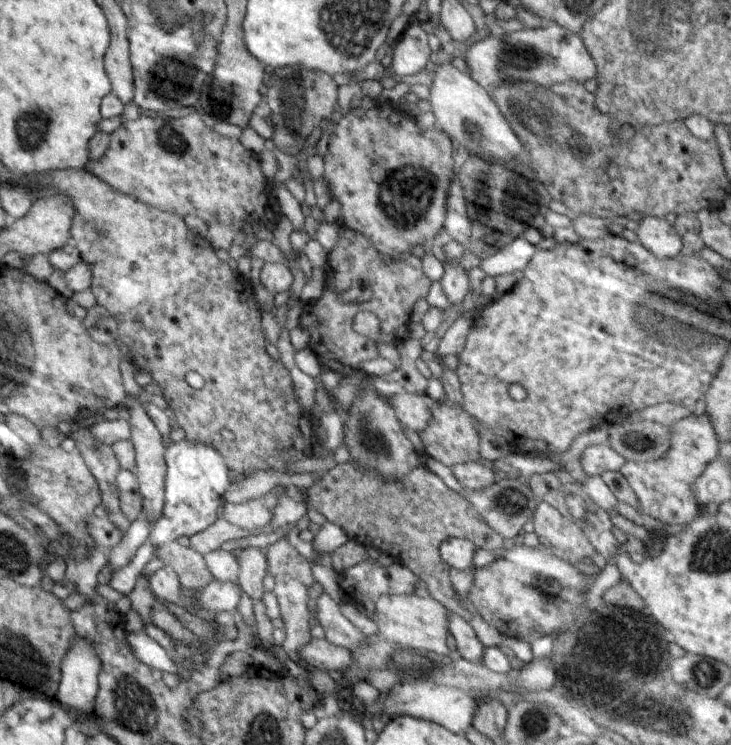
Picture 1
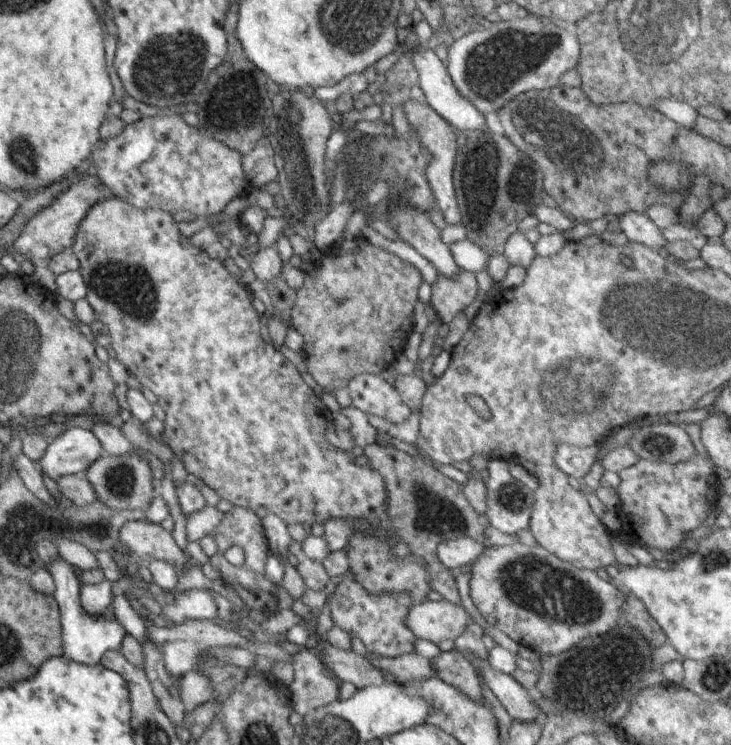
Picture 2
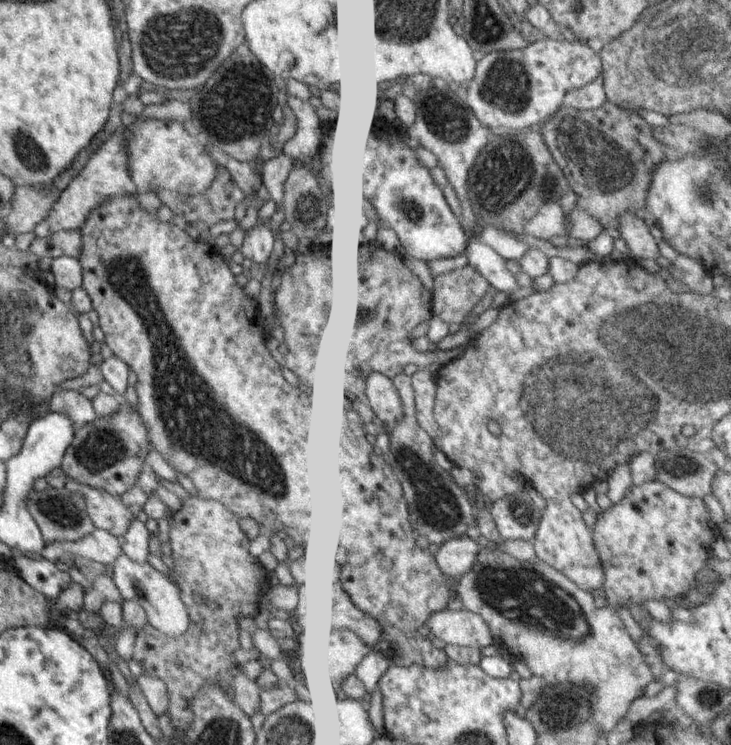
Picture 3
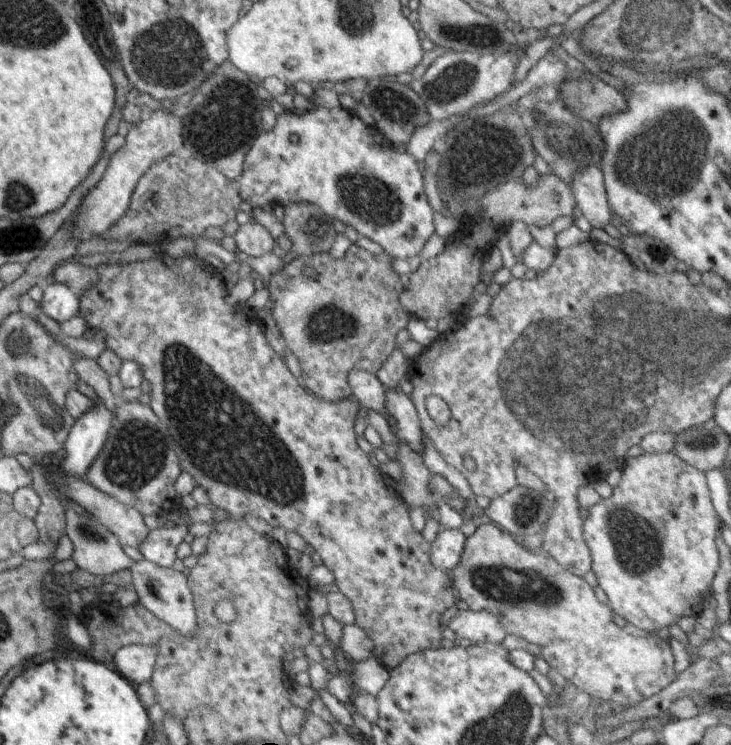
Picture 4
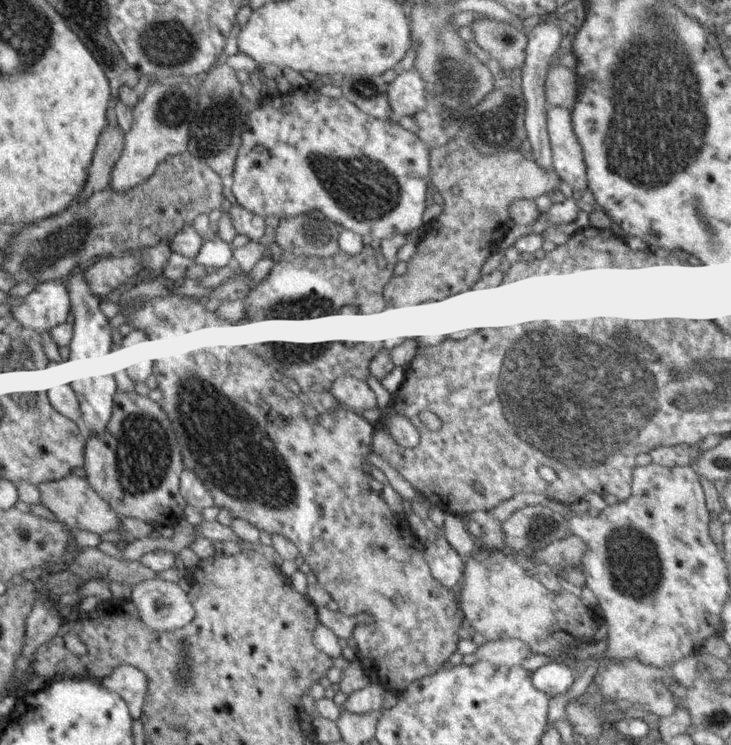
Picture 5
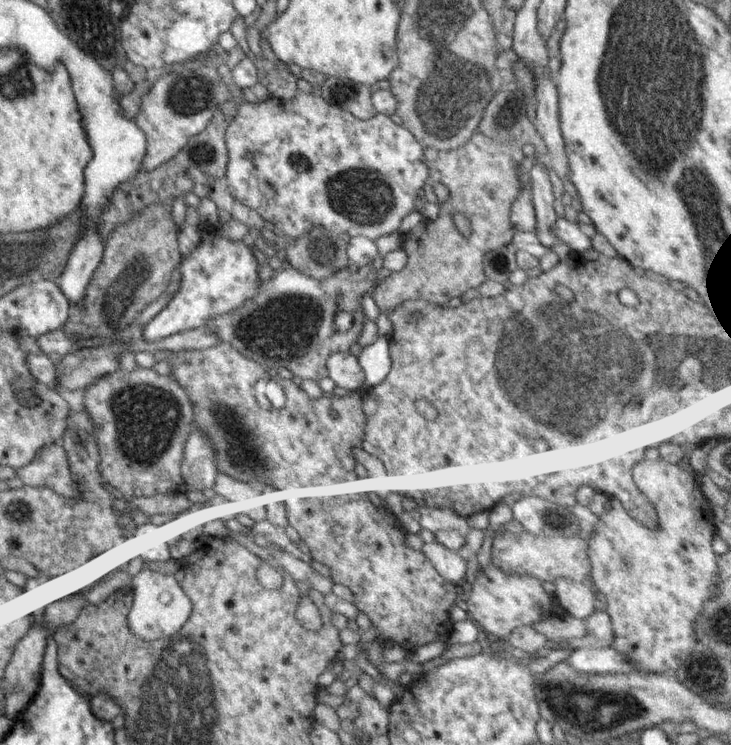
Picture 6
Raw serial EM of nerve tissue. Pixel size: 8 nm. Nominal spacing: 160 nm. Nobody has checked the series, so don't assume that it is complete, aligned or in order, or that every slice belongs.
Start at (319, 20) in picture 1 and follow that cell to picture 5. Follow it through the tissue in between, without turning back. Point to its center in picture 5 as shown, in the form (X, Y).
(343, 19)

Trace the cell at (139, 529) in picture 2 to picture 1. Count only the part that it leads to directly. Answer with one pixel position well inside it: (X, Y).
(194, 573)

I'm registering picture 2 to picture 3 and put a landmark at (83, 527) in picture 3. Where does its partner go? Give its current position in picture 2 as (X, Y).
(112, 547)

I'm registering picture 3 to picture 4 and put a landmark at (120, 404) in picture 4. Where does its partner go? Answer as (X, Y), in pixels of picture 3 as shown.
(106, 385)

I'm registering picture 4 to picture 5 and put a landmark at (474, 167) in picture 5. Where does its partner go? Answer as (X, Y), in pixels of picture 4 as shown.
(476, 180)

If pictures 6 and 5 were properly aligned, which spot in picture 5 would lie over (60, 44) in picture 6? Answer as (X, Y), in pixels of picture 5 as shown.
(61, 41)

